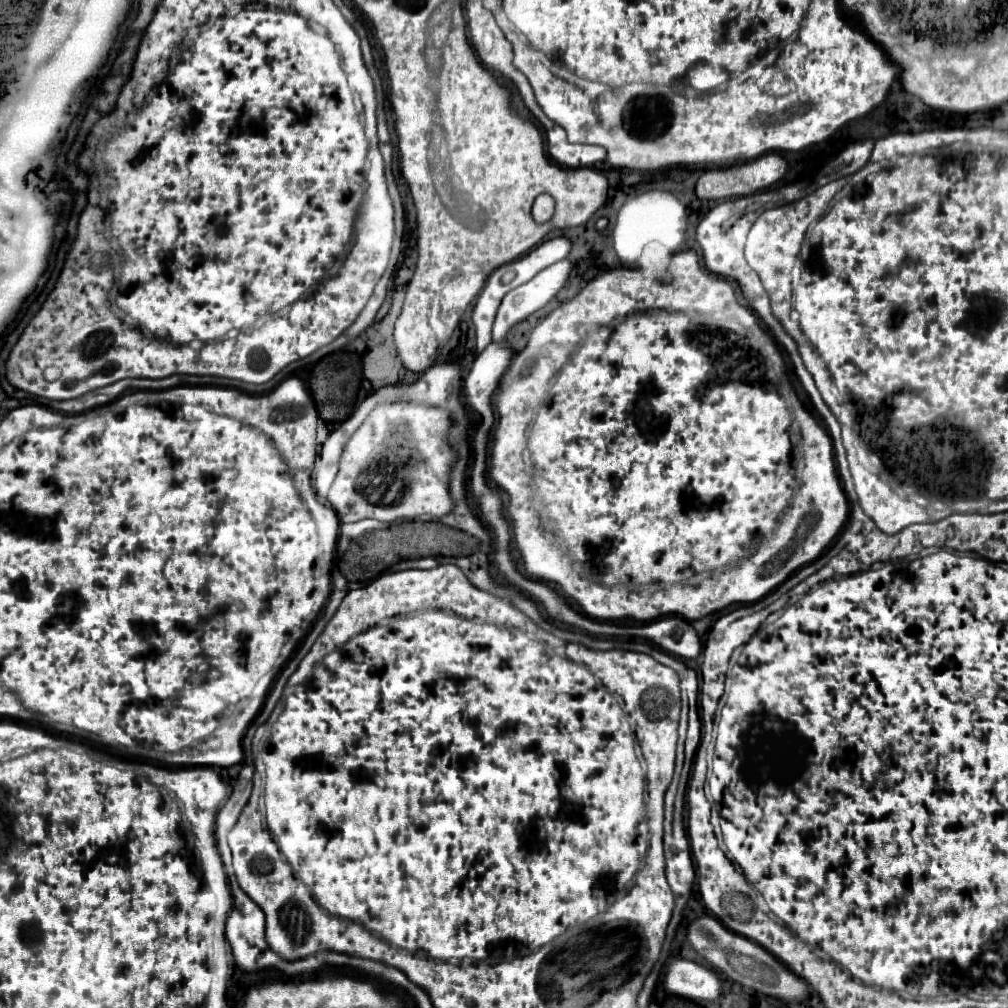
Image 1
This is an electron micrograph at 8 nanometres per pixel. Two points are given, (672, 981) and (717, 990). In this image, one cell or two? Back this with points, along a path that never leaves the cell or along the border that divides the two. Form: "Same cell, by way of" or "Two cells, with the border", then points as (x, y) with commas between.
Same cell, by way of (704, 989)

